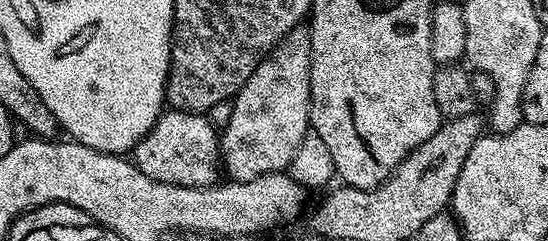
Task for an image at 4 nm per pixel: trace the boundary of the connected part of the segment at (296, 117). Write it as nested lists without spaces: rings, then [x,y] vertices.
[[[302,25],[291,29],[280,43],[261,60],[251,77],[232,100],[230,123],[220,132],[220,166],[230,180],[246,183],[267,173],[285,171],[291,165],[299,145],[310,134],[309,106],[311,105],[311,37],[309,27]]]

